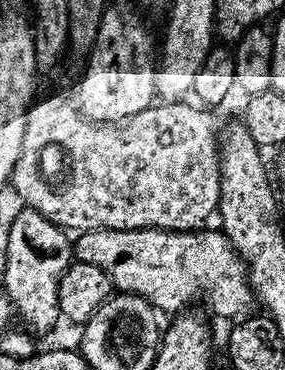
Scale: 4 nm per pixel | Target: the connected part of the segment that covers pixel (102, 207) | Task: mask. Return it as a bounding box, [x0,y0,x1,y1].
[61,103,220,233]

